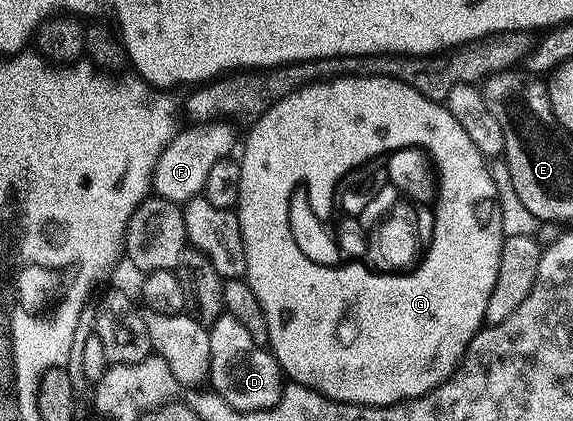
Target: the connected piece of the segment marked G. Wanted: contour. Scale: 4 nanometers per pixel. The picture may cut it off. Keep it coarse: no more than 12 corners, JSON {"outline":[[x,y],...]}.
{"outline":[[334,77],[248,129],[275,362],[350,405],[454,375],[504,236],[446,104]]}

